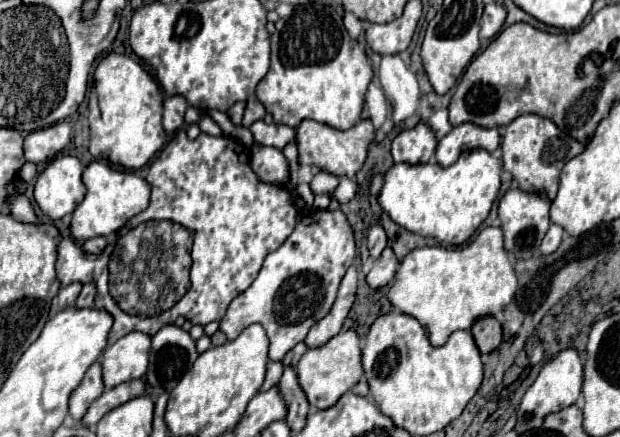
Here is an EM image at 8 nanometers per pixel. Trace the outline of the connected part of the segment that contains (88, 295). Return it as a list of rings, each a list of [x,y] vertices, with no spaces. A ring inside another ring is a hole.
[[[94,284],[82,286],[82,292],[80,292],[80,296],[76,298],[74,306],[76,306],[76,308],[92,308],[92,304],[94,304],[94,294],[96,294]]]

